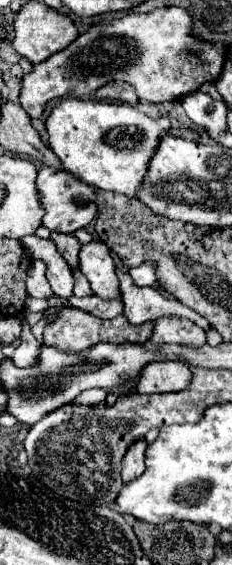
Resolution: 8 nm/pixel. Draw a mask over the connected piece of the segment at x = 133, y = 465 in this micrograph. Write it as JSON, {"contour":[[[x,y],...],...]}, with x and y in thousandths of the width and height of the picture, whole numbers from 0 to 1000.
{"contour":[[[608,775],[591,782],[573,782],[539,807],[530,807],[530,835],[522,835],[522,846],[530,853],[556,853],[556,850],[582,850],[616,839],[625,832],[625,796],[634,796],[634,782]]]}

